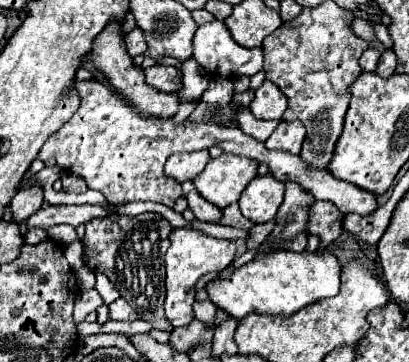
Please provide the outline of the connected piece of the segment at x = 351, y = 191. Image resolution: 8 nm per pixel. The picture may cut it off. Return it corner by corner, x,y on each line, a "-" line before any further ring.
95,79
75,81
73,89
81,97
79,109
57,133
53,133
45,141
37,157
41,161
55,159
55,165
59,169
83,177
89,189
101,191
113,205
123,205
129,201
155,201
173,207
177,197
181,197
181,185
177,185
171,177
165,177
163,165
167,157
171,157
173,153
201,151
215,145
225,153
243,155
265,163
271,175
279,181
303,181
303,185
307,185
307,189
311,189
317,199
335,203
343,213
367,215
377,209
373,193
331,177
329,171
319,173
319,169
307,169
301,157
283,151
271,151
261,141
245,135
237,127
219,127
211,121
187,121
187,125
175,125
171,119
143,117
133,111
117,93

